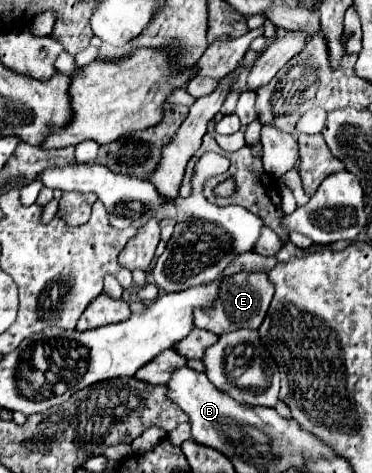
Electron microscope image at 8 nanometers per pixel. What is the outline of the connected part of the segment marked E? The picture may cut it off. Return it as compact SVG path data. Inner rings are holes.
M237 273L231 275L225 285L221 287L219 299L209 311L197 311L195 313L195 327L207 329L215 335L237 331L237 329L257 329L269 309L269 303L273 299L273 289L261 289L261 279L267 281L265 273Z

